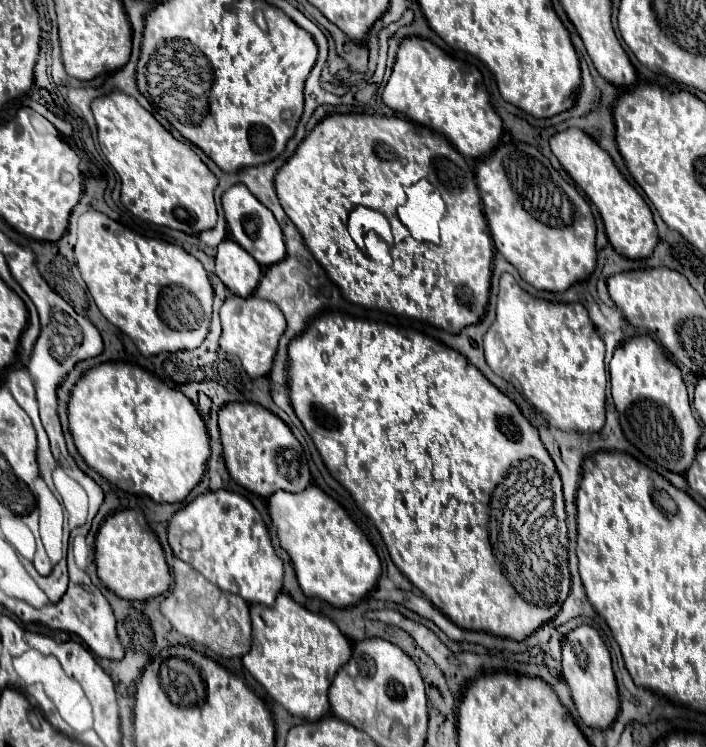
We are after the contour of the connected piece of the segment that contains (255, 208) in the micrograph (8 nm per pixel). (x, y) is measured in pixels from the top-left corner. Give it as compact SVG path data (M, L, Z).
M235 184L223 194L223 210L229 224L229 230L237 244L241 244L261 266L277 264L279 260L287 258L287 248L283 240L283 232L271 214L269 208L265 208L247 188L245 184Z

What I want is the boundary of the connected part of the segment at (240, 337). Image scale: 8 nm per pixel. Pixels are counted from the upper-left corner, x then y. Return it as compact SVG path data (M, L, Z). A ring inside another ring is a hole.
M231 296L221 306L221 326L223 326L223 334L219 338L221 348L227 354L237 356L241 360L245 372L251 378L267 376L271 372L271 366L273 366L279 338L287 328L285 316L279 310L279 306L271 304L269 300L257 298L257 296L247 296L247 298Z

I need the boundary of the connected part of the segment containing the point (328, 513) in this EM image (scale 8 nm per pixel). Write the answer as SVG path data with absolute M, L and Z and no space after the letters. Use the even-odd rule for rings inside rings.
M307 486L303 492L275 492L269 498L269 516L277 528L281 546L287 550L299 586L305 596L315 596L331 606L355 606L381 574L381 562L359 526L321 488Z

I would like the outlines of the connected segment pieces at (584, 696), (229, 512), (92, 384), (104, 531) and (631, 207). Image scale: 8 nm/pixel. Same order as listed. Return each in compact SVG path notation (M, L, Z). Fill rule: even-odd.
M579 626L563 638L563 680L569 684L577 712L587 726L607 728L615 722L615 716L619 712L617 682L609 650L595 628Z
M217 490L217 492L199 494L185 508L175 512L173 518L169 520L169 546L173 548L173 554L179 560L191 564L209 582L217 584L221 590L239 594L249 604L273 606L277 594L281 592L283 560L273 550L273 544L271 544L271 538L267 534L267 528L263 524L261 514L241 494L235 494L235 492L229 492L229 490ZM185 534L193 534L193 538L187 540Z
M105 362L83 374L71 392L69 430L87 466L117 484L121 490L129 494L145 494L155 502L183 502L199 484L211 456L207 428L191 400L187 400L183 392L167 388L167 384L147 370L125 362Z
M139 508L121 510L105 518L105 522L97 532L95 564L101 582L107 588L111 588L117 596L123 596L127 600L155 598L159 594L165 594L171 584L163 548L159 540L155 540L155 534L151 532Z
M567 128L557 132L551 138L551 150L561 162L561 166L567 170L567 174L583 188L589 200L597 206L611 246L625 258L639 260L651 256L655 244L659 242L653 214L647 202L641 198L641 194L617 170L611 156L603 148L599 148L591 136L587 136L583 130L577 128Z

